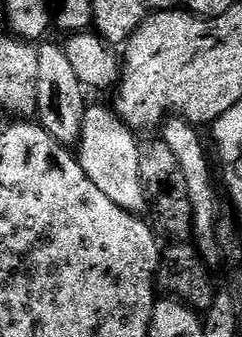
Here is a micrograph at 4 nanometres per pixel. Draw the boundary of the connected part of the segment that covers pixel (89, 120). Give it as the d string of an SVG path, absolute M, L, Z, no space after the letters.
M87 107L82 123L82 139L76 145L76 159L84 174L96 182L97 188L116 206L135 214L147 211L146 191L140 178L139 137L118 117L117 112L106 108Z

